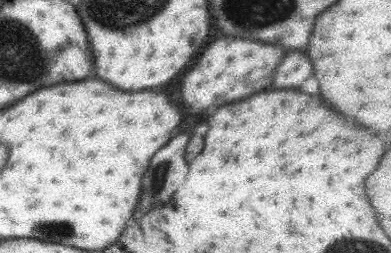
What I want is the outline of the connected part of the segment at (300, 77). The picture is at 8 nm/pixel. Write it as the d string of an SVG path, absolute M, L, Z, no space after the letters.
M287 51L282 59L283 61L275 66L275 73L272 73L273 87L299 87L311 75L311 63L307 61L305 53Z

